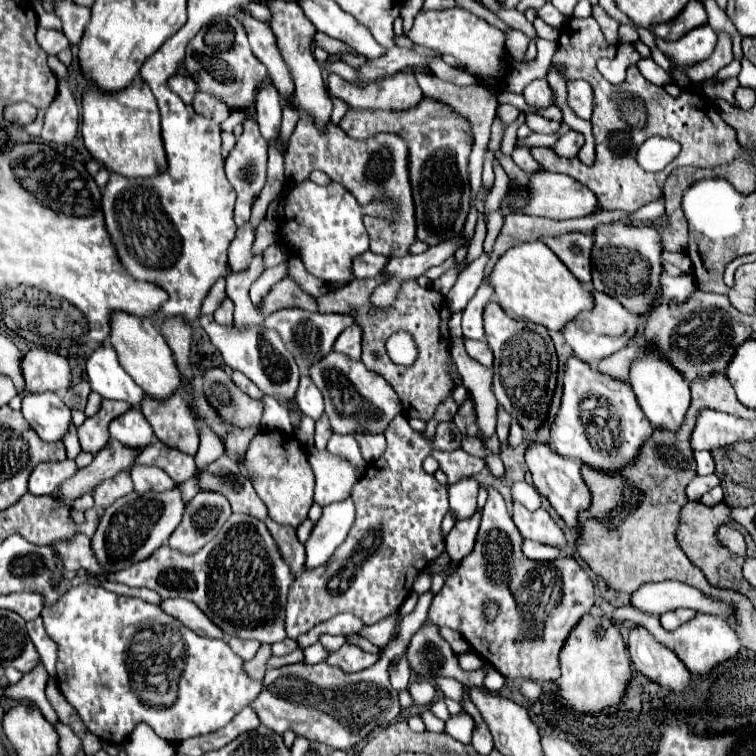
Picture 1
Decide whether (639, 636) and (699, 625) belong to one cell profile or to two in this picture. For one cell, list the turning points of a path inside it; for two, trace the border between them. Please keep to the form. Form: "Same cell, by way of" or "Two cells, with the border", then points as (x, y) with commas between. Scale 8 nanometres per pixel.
Two cells, with the border (637, 625), (645, 626), (658, 642), (671, 648), (690, 673)

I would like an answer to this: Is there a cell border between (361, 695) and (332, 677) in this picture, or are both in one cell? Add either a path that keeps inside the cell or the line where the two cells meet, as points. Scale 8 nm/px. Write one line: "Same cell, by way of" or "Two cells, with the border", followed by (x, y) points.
Same cell, by way of (346, 693)

